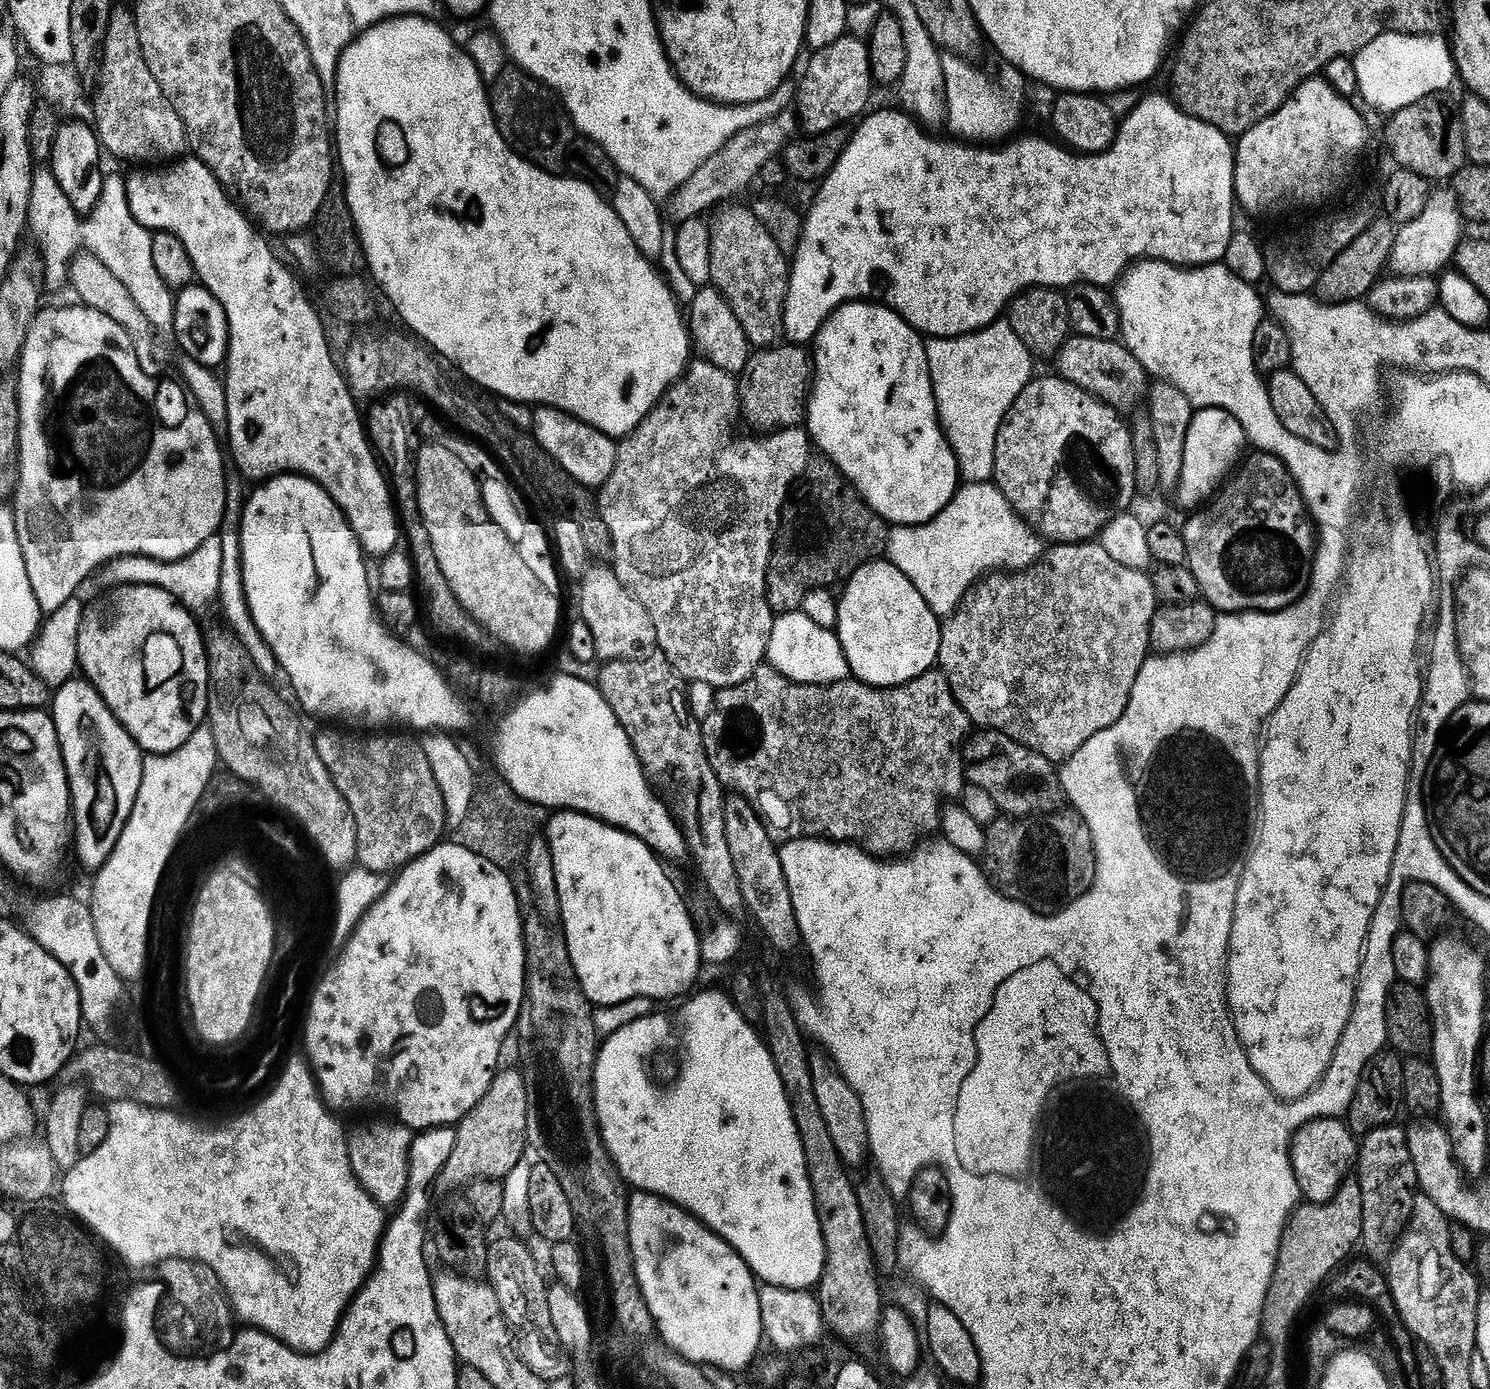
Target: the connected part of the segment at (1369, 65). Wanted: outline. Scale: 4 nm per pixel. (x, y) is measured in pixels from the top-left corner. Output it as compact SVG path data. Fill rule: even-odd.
M1381 38L1370 42L1362 51L1356 53L1356 84L1360 87L1360 96L1372 108L1391 114L1400 112L1419 100L1435 97L1436 92L1444 92L1452 83L1457 83L1456 57L1452 55L1449 41L1432 40L1436 38Z

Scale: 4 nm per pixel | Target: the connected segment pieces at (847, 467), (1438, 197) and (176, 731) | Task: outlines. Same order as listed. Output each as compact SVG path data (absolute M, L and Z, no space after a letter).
M854 300L843 304L836 309L827 322L823 324L819 332L815 333L816 352L814 348L814 374L817 377L815 400L812 400L812 411L806 416L806 432L812 440L832 459L831 463L848 472L848 475L864 482L866 495L872 505L876 505L876 511L889 525L928 526L932 520L948 503L958 496L958 489L961 487L960 468L962 462L957 458L948 437L944 435L944 429L940 426L940 416L936 413L936 395L932 389L932 375L928 365L928 350L926 340L921 333L917 332L912 325L904 321L904 317L893 308L885 306L880 302L869 302L867 300Z
M1433 191L1428 198L1428 205L1409 224L1403 225L1397 231L1390 268L1397 276L1430 276L1451 265L1456 259L1456 251L1462 237L1465 235L1465 221L1462 219L1460 201L1455 191Z
M123 584L120 587L113 587L108 592L109 596L101 598L97 604L88 604L81 618L81 630L77 640L77 658L79 660L79 671L83 679L87 680L97 690L98 694L106 702L106 706L118 718L118 722L134 738L134 742L139 746L144 754L152 753L153 757L169 757L174 751L182 748L192 736L192 628L195 628L197 619L193 613L183 607L175 597L166 590L154 585Z

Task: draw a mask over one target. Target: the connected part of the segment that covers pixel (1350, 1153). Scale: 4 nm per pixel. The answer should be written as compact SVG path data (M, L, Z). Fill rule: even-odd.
M1312 1118L1309 1124L1301 1123L1290 1141L1291 1165L1296 1171L1296 1180L1300 1183L1301 1193L1309 1201L1320 1202L1331 1197L1345 1179L1340 1167L1344 1163L1355 1165L1358 1160L1358 1140L1348 1124L1340 1118Z

